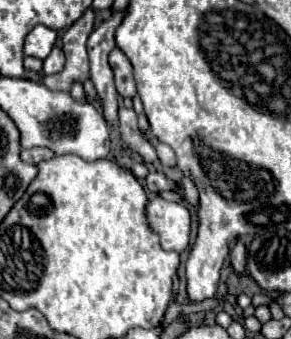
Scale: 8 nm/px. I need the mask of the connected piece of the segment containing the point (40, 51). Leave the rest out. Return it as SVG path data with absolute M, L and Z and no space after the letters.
M45 25L33 27L33 31L25 37L25 55L45 59L53 49L55 39L57 39L57 33L53 29Z

